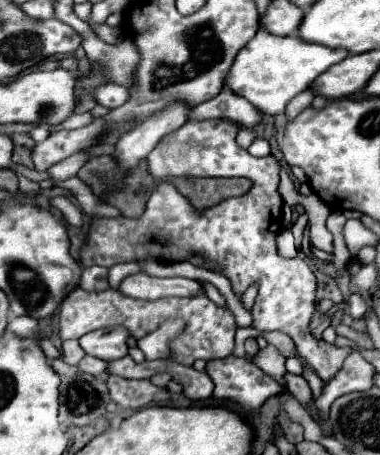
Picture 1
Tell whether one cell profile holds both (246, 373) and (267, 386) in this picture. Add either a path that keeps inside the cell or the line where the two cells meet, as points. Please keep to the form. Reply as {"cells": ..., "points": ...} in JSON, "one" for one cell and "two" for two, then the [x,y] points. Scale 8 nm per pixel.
{"cells":"one","points":[[248,393]]}

